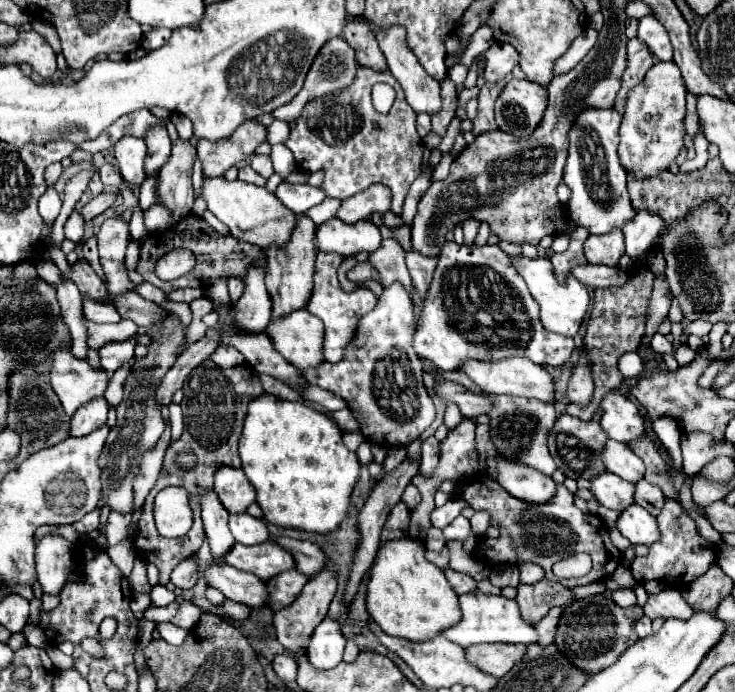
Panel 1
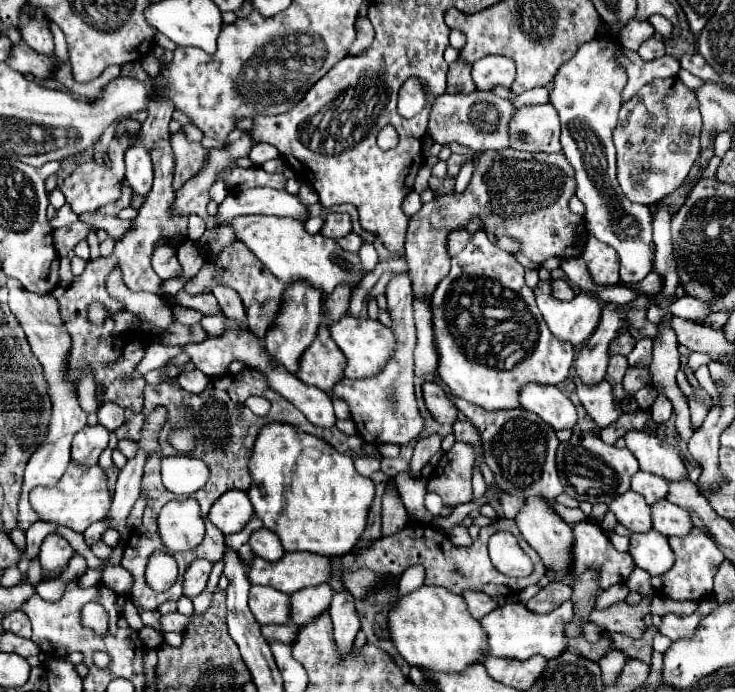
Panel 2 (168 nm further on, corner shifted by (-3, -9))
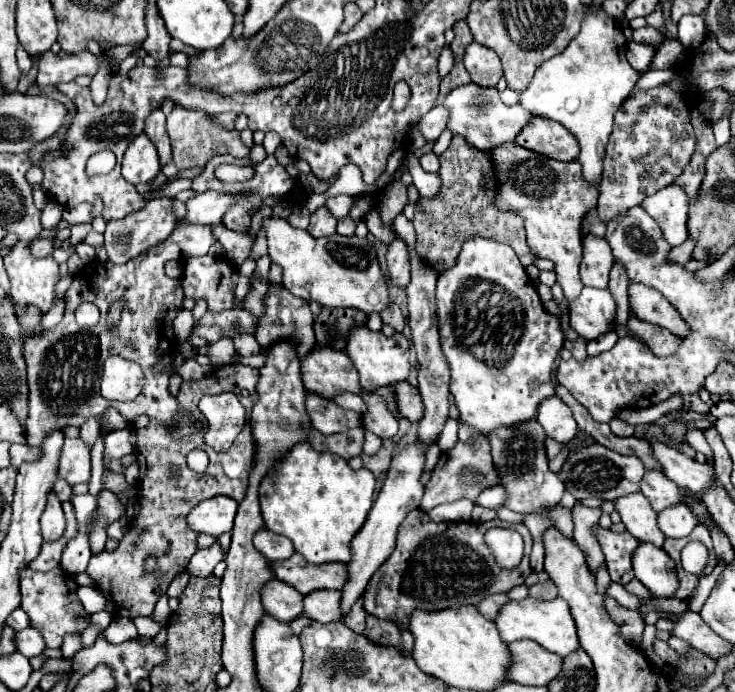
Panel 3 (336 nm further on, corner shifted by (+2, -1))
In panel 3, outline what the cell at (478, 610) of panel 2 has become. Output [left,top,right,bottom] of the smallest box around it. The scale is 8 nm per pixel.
[478,595,510,621]

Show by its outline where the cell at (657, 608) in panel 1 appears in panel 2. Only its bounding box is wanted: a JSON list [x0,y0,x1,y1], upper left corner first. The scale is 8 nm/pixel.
[659,611,701,641]

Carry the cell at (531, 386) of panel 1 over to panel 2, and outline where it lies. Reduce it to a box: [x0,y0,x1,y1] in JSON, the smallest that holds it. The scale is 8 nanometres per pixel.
[521,385,577,429]

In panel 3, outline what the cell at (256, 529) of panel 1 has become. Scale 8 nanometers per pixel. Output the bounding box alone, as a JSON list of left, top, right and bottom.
[254,529,296,563]

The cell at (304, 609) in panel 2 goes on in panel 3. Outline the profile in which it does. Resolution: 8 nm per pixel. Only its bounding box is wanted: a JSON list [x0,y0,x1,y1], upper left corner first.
[304,589,342,623]

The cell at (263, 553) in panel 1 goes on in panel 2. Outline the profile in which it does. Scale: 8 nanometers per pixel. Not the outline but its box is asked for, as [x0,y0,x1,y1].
[247,553,331,593]

